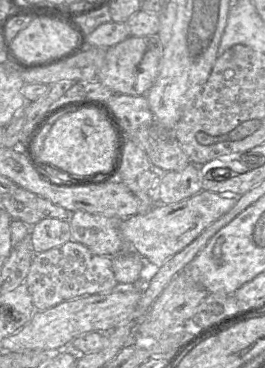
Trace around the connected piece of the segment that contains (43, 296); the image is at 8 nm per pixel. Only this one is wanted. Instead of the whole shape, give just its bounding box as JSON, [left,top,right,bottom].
[25,240,118,311]

